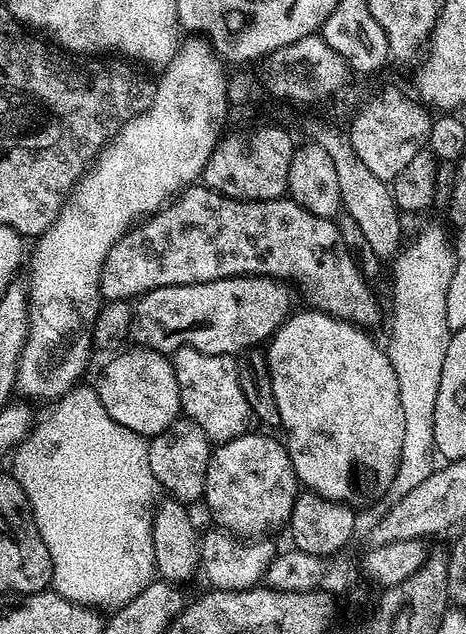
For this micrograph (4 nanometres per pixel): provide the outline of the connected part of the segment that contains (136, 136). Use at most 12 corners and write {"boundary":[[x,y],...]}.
{"boundary":[[185,39],[28,256],[16,388],[90,364],[100,270],[223,139],[224,61]]}

